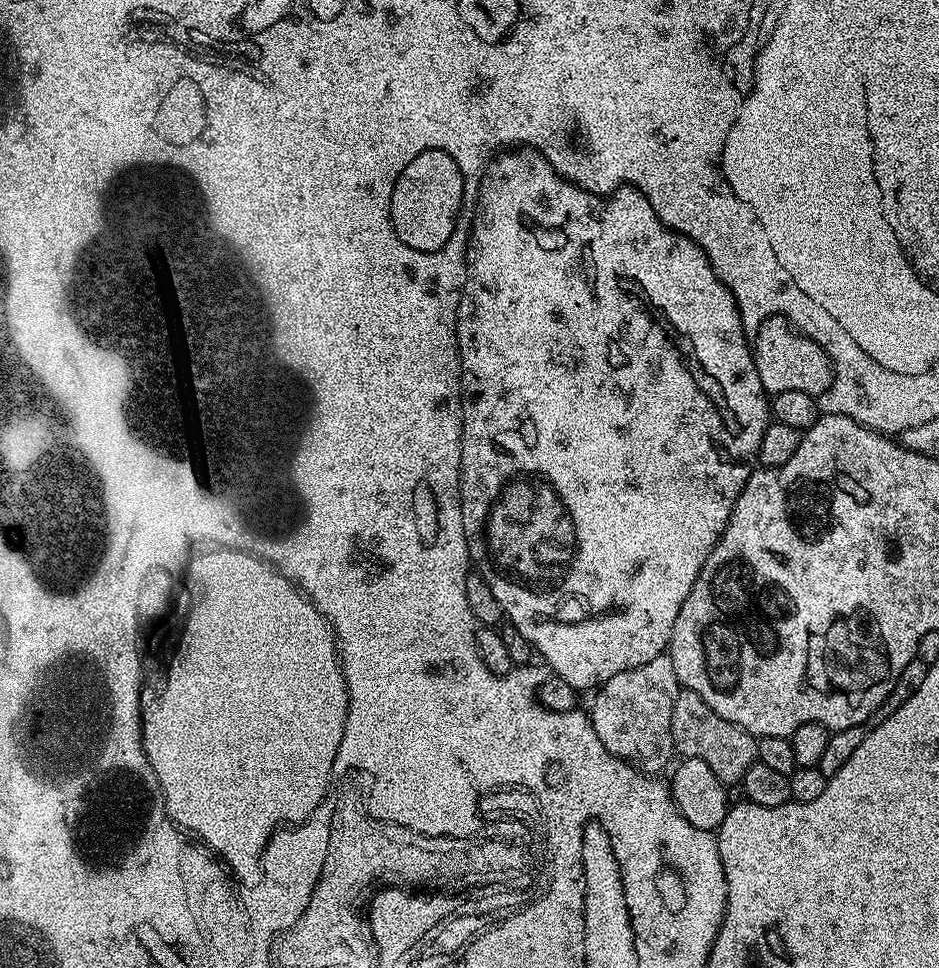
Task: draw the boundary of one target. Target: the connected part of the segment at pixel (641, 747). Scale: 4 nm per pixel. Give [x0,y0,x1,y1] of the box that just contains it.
[590,654,681,774]

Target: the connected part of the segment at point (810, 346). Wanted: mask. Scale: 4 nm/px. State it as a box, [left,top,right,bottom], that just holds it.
[752,316,833,398]

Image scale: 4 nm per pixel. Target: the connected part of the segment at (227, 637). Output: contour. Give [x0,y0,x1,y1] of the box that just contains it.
[140,552,348,886]

